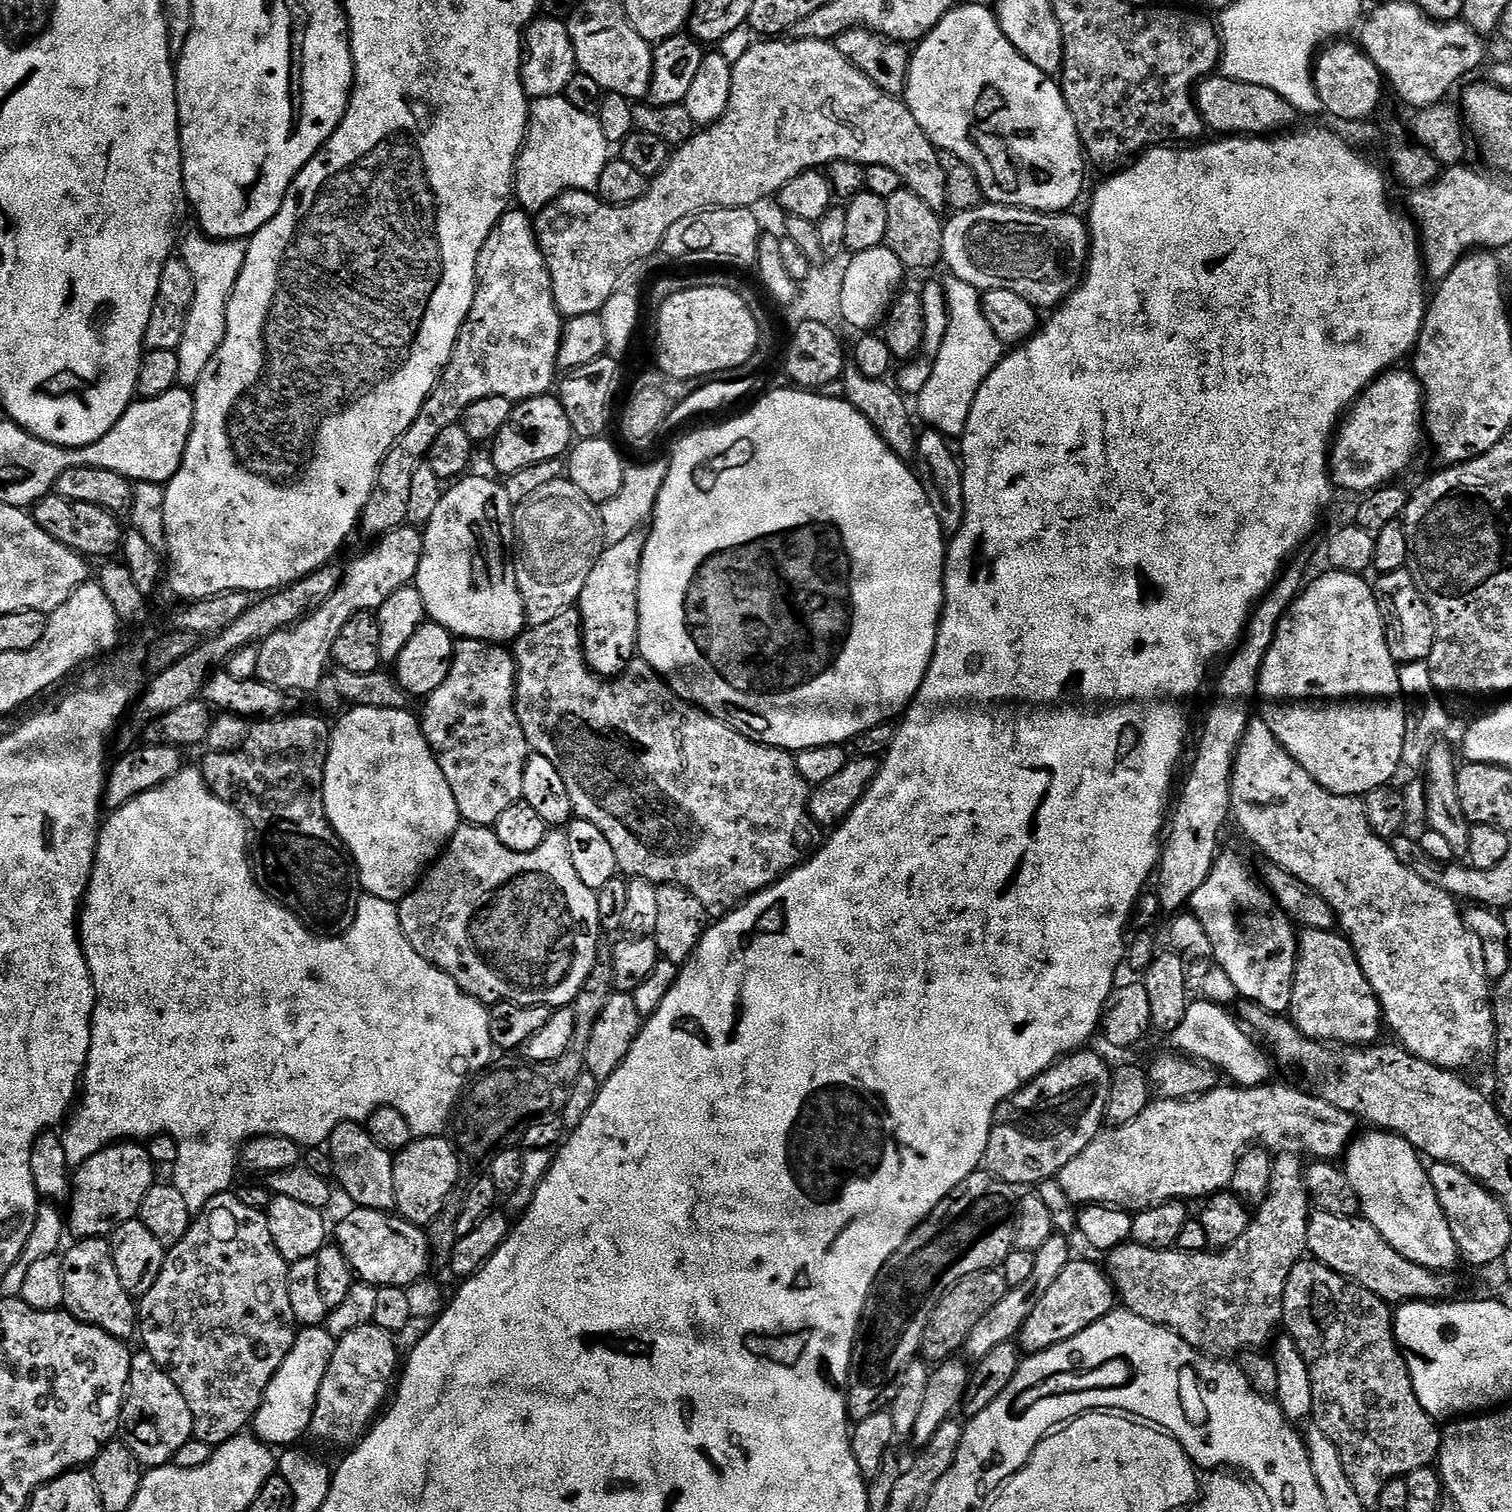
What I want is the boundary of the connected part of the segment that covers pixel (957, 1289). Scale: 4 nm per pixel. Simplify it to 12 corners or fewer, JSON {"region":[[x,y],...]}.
{"region":[[1003,1271],[962,1278],[938,1302],[922,1356],[951,1360],[1006,1298]]}

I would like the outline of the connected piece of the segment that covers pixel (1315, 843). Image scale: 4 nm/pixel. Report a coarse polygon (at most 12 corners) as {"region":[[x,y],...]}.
{"region":[[1253,718],[1234,824],[1318,890],[1383,1023],[1495,1053],[1482,942]]}

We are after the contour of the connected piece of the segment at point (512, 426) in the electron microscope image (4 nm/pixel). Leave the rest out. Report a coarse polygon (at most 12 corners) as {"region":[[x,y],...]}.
{"region":[[555,395],[513,407],[491,441],[507,478],[571,449]]}

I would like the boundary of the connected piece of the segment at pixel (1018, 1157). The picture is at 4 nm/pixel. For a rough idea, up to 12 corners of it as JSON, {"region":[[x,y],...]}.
{"region":[[1071,1053],[1003,1100],[983,1167],[1040,1184],[1102,1131],[1113,1069]]}

